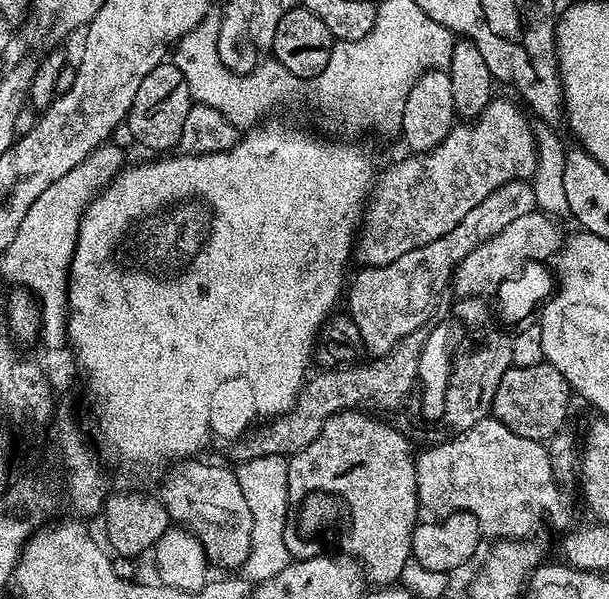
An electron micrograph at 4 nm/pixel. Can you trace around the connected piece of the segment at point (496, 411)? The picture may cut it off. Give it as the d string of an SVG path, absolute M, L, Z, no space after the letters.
M550 364L539 365L538 367L518 367L513 365L502 375L502 383L498 383L498 395L494 395L491 416L496 417L514 435L522 435L522 439L534 439L541 443L547 443L565 428L564 420L568 417L568 397L570 390L566 379L557 369Z

